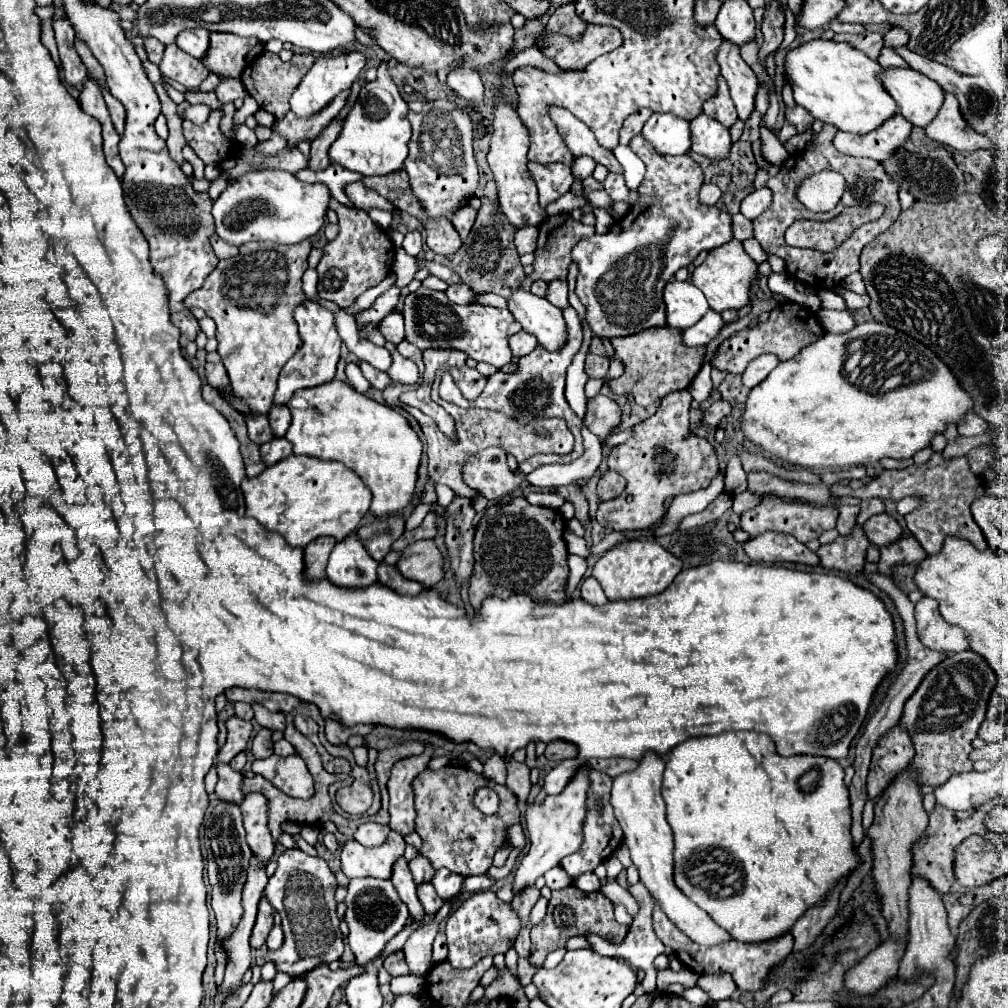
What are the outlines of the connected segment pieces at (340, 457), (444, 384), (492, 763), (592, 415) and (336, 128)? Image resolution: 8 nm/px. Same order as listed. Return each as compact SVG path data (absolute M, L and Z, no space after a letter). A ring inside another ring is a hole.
M340 380L298 390L296 396L304 398L308 406L290 406L292 424L284 438L292 444L294 454L342 462L354 470L372 492L372 516L402 512L412 502L422 460L422 442L410 422L394 408L378 404Z
M566 308L564 310L564 318L566 318L566 324L568 324L568 344L566 344L566 348L562 348L556 354L548 352L548 350L544 350L540 346L534 348L528 356L522 356L518 360L518 370L516 372L504 374L500 370L500 372L492 374L488 378L488 382L486 382L484 392L474 401L468 401L464 398L448 371L442 374L440 396L442 396L443 400L454 403L462 408L486 408L486 410L502 412L502 414L506 414L508 418L514 418L514 420L524 420L524 416L544 416L544 418L558 416L558 418L566 420L570 432L576 438L572 454L568 454L568 456L534 456L534 458L528 458L528 460L518 464L518 472L522 472L522 474L530 474L532 470L536 470L542 464L554 464L554 462L568 464L568 462L574 462L576 458L580 458L584 454L584 444L582 444L582 434L580 434L582 432L582 420L576 416L576 412L570 408L570 404L566 402L566 396L564 396L566 368L570 366L572 358L576 356L576 352L582 346L582 326L580 326L580 318L578 318L574 308Z
M492 754L486 762L484 762L484 772L482 772L486 778L498 782L498 784L504 784L506 782L506 760L500 756L500 754Z
M604 394L588 398L584 424L592 434L596 434L596 436L600 436L600 440L604 440L604 436L608 436L612 432L612 428L620 424L618 404Z
M334 120L334 122L330 122L328 128L324 128L324 132L312 142L310 160L308 160L308 168L310 168L310 170L324 170L324 168L330 166L328 148L330 148L332 140L336 140L338 134L340 134L340 122Z

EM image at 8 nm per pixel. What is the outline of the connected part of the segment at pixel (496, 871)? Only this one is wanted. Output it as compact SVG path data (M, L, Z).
M512 848L512 852L510 852L510 856L508 856L506 864L504 864L502 868L496 868L496 866L492 866L492 868L486 872L486 876L488 876L488 878L492 878L492 880L500 880L500 878L508 876L508 874L514 870L514 866L516 866L516 858L518 858L518 854L520 854L520 850Z

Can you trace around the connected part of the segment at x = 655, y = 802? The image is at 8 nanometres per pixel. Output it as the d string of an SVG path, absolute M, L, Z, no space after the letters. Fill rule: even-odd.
M646 752L638 760L636 770L624 772L614 778L610 802L622 826L624 844L630 848L632 862L640 872L640 880L644 882L648 892L656 896L656 900L660 900L664 914L670 916L672 922L678 924L678 928L682 928L692 940L698 940L698 944L722 944L724 940L730 940L728 932L718 928L702 908L696 908L696 904L692 904L676 888L672 880L672 830L666 822L666 806L660 794L662 772L664 772L664 758L656 752Z

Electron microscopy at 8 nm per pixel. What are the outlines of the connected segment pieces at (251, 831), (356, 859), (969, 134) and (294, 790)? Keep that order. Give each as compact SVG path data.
M252 792L246 796L246 800L240 808L242 808L242 816L244 816L244 828L248 832L248 836L246 836L248 846L266 864L272 858L274 846L276 846L272 840L272 834L268 830L268 800L260 792Z
M390 830L384 844L376 848L366 848L358 844L356 840L348 840L342 846L342 872L348 878L360 878L360 876L374 876L374 878L390 878L392 864L396 862L396 856L402 856L404 852L404 838Z
M944 92L944 102L934 120L924 128L924 132L932 140L952 146L956 150L980 150L994 146L990 138L984 138L984 134L974 132L966 124L966 120L962 120L958 100L950 92Z
M272 754L262 760L252 762L252 772L268 778L276 788L282 788L288 796L294 798L310 798L314 794L312 776L298 754L278 756Z

